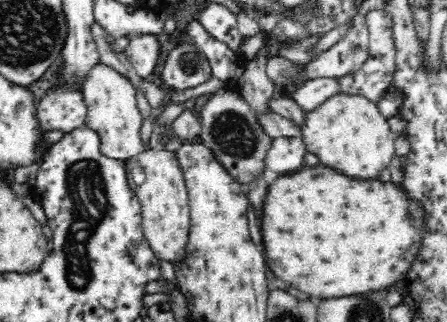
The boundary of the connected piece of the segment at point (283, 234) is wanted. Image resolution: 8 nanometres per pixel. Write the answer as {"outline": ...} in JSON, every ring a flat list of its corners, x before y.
{"outline":[[323,164,307,166,299,173,281,176,269,188,263,222,267,264,281,280,295,284,315,301,387,290,413,268,423,248,427,216,421,200,409,197,402,184,347,176]]}

